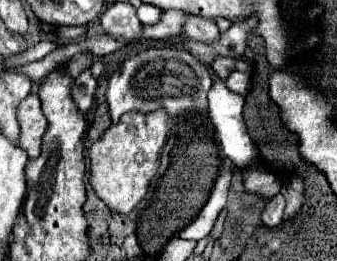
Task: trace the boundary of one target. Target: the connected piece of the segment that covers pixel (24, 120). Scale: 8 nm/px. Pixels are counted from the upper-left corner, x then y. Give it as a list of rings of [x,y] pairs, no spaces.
[[[30,94],[18,108],[20,120],[20,144],[30,158],[38,158],[42,152],[42,136],[46,132],[46,118],[40,110],[40,98]]]

